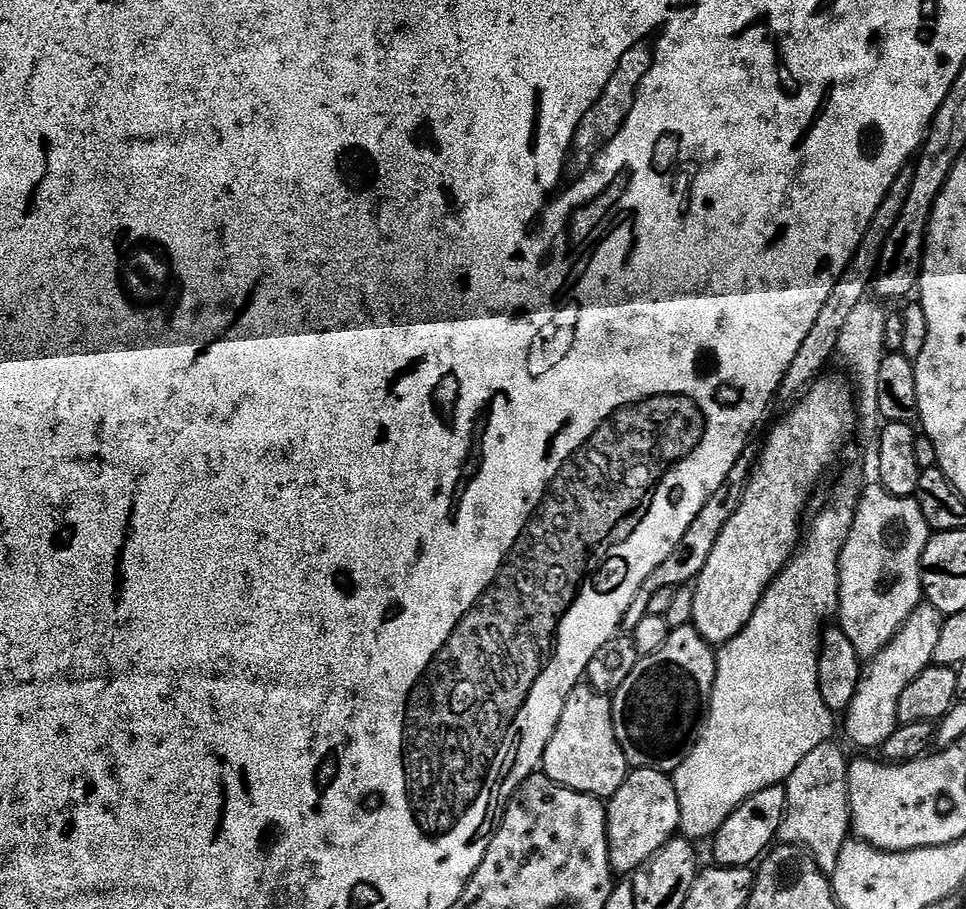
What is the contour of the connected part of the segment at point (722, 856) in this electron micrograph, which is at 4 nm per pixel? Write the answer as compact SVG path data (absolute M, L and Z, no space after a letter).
M776 785L759 791L758 794L752 795L747 802L740 804L712 838L712 843L714 843L713 863L723 868L751 867L757 863L775 843L779 835L787 803L787 787Z

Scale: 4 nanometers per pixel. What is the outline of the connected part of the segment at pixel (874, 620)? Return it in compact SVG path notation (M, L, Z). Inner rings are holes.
M879 482L861 491L856 506L856 517L844 548L840 551L840 606L838 627L850 638L850 646L867 662L880 653L898 634L910 618L910 614L922 602L920 587L920 559L928 545L930 529L926 518L922 518L922 506L910 496L895 496Z

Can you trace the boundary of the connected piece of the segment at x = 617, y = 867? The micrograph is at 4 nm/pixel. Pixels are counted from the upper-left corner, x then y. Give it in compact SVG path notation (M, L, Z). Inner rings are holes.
M632 768L619 790L607 801L608 809L608 860L613 873L639 872L649 860L657 856L680 832L680 807L673 777L667 772L649 768Z

